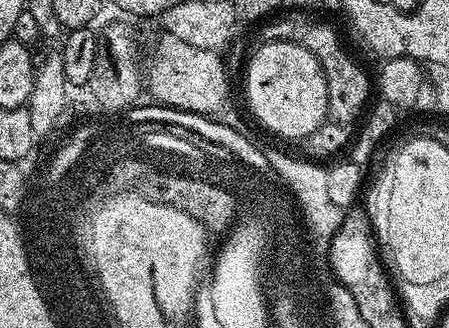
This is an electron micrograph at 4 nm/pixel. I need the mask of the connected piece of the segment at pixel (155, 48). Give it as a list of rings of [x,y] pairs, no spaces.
[[[164,34],[152,46],[152,52],[146,58],[142,78],[146,90],[153,94],[161,106],[207,116],[215,115],[213,106],[224,96],[224,83],[230,80],[226,64],[217,62],[210,53],[192,49],[186,45],[183,37]]]

